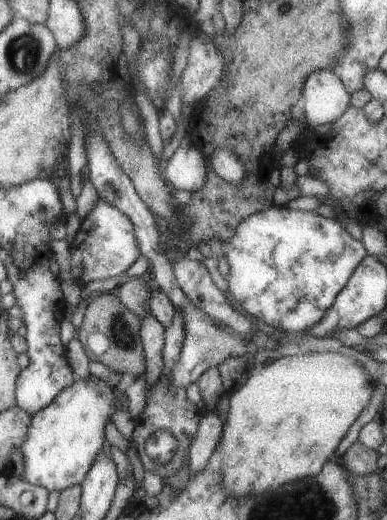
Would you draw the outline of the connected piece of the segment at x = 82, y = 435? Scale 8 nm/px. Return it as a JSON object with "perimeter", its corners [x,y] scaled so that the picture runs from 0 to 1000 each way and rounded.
{"perimeter":[[[251,723],[209,727],[152,754],[119,785],[80,798],[80,815],[54,854],[65,900],[49,919],[121,944],[158,946],[212,931],[240,888],[264,873],[271,819],[300,792],[295,744]]]}

